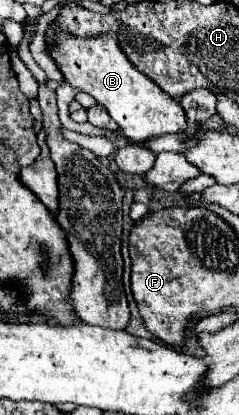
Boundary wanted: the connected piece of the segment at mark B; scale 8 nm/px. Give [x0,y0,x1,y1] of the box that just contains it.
[45,30,187,144]

